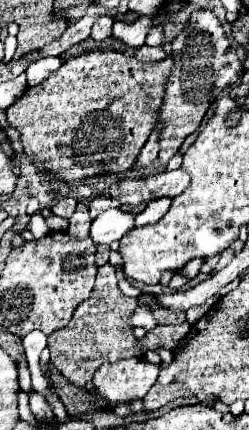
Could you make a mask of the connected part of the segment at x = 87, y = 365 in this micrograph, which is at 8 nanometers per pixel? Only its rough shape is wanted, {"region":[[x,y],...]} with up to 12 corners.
{"region":[[115,268],[49,336],[51,364],[75,386],[103,362],[173,350],[191,330],[157,326],[137,346],[135,298]]}

